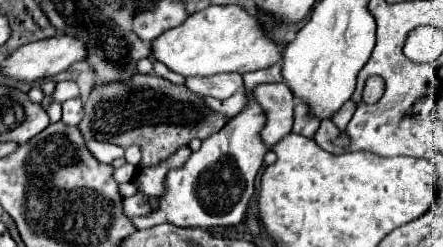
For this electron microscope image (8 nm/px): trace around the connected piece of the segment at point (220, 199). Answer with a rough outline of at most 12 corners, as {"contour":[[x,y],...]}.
{"contour":[[255,85],[247,109],[165,177],[165,195],[135,229],[229,227],[245,219],[267,153]]}

